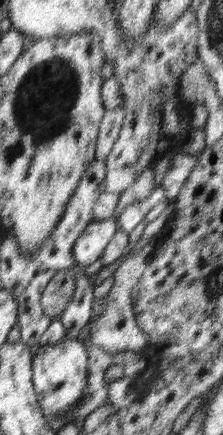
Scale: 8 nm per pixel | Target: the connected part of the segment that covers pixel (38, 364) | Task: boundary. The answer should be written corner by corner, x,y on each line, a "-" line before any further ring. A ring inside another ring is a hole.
64,338
55,344
39,347
32,360
32,384
43,417
51,419
55,414
66,414
83,401
87,389
88,353
86,346
76,338

